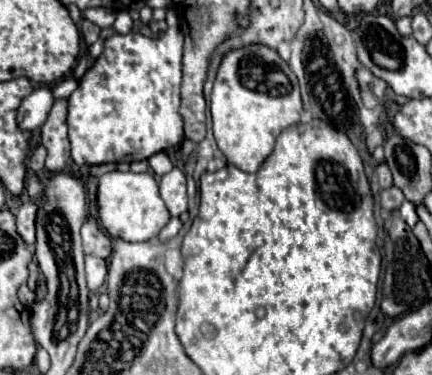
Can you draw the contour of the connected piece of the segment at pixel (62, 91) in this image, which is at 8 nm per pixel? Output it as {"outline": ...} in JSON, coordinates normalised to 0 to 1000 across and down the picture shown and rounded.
{"outline":[[[146,211],[118,243],[123,243],[123,259],[127,264],[155,264],[174,243],[174,232],[178,232],[178,216],[174,211]]]}

